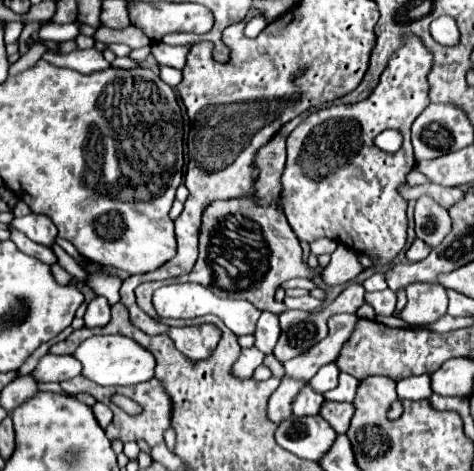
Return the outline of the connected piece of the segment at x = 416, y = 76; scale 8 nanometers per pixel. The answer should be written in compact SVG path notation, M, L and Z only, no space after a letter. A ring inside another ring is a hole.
M406 34L402 46L390 56L378 86L362 104L322 108L288 136L282 210L300 242L326 236L370 256L374 268L392 264L404 248L408 226L406 200L396 188L414 168L410 126L430 104L428 74L432 66L432 52L418 36ZM386 128L400 130L404 136L404 144L396 154L382 152L372 140Z

